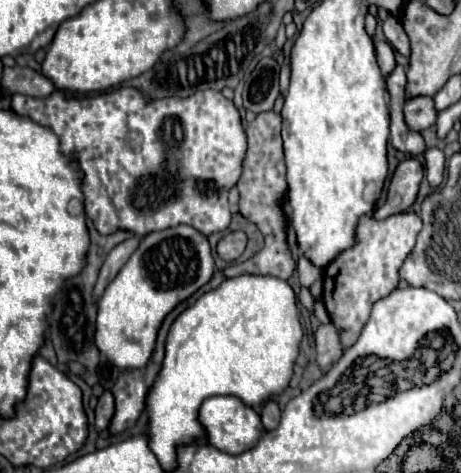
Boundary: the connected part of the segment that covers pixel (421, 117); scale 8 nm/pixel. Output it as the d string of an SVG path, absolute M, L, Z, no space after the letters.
M410 98L404 104L404 122L412 132L422 132L436 122L436 110L432 98Z

